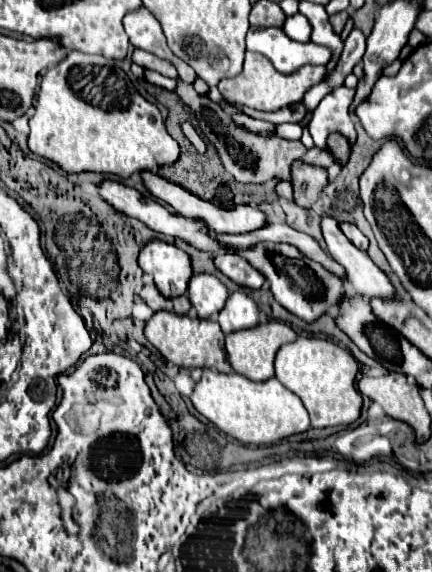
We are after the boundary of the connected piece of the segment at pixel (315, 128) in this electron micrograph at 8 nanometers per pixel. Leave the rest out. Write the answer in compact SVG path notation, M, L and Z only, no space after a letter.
M336 87L332 89L314 109L312 119L308 121L308 129L310 135L314 139L316 147L328 147L328 135L332 133L340 133L348 139L348 143L354 147L356 143L356 129L354 123L350 119L350 105L354 101L356 89L348 89L348 87Z

